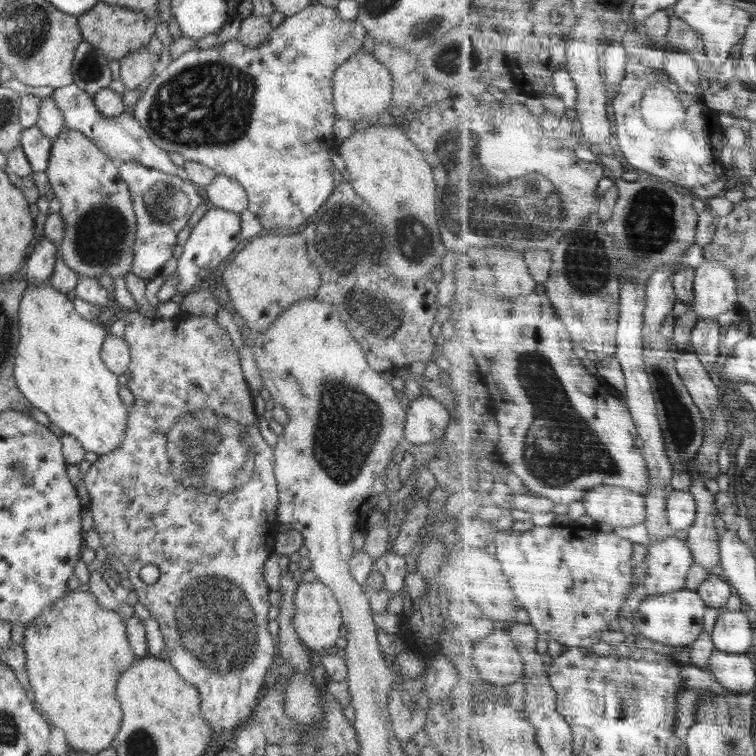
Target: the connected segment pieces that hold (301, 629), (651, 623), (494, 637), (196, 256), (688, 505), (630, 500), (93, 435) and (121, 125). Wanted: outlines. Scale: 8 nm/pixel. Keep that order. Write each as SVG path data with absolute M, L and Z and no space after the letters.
M313 580L300 582L294 593L294 630L298 640L306 649L324 653L335 646L336 640L343 634L340 605L330 588L323 582Z
M684 588L670 594L662 594L646 598L631 616L639 634L646 638L674 648L690 647L704 632L706 610L709 604L697 590Z
M503 626L476 642L473 657L480 674L490 683L513 685L526 674L525 657Z
M218 208L209 209L200 221L192 228L188 240L183 246L183 252L177 262L179 299L185 293L192 291L200 284L211 279L212 270L236 250L236 246L243 240L241 235L241 216Z
M674 490L669 495L669 522L676 530L689 530L699 515L696 496L691 491Z
M605 485L586 492L585 501L588 514L598 522L628 528L649 518L646 496L632 489Z
M28 284L18 308L18 331L20 340L16 348L13 373L20 392L33 408L42 411L50 423L56 424L66 435L77 439L85 453L102 456L119 448L127 430L130 408L122 403L118 395L117 375L106 367L100 356L102 344L108 335L103 325L82 318L66 294L44 284Z
M74 83L62 86L62 88L55 88L51 98L62 111L65 126L72 130L78 130L86 138L93 140L94 144L117 164L134 161L146 165L148 168L155 168L160 172L187 180L184 167L174 164L169 154L154 144L146 129L142 128L142 125L130 113L125 111L120 113L120 116L102 116L95 107L93 98Z

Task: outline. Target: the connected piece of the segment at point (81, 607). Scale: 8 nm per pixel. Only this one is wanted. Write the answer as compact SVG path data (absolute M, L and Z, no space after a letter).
M69 588L26 628L22 646L34 700L40 704L44 718L64 731L64 747L94 755L110 747L123 716L114 692L116 682L138 659L117 610L102 607L96 595L84 588Z

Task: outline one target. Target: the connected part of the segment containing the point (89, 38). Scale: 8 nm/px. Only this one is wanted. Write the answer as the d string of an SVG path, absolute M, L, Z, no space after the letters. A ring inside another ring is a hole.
M101 1L94 8L77 16L78 30L84 42L99 48L109 61L120 61L122 58L133 54L140 48L147 46L154 36L156 21L138 12L117 5L110 5Z

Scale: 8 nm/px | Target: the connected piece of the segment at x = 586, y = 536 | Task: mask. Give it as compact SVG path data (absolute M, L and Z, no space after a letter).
M578 524L534 526L529 531L499 531L495 540L496 557L503 564L503 571L510 578L518 600L529 612L531 623L536 626L542 640L555 640L563 648L584 647L591 650L598 644L610 623L622 614L622 605L627 603L633 589L643 592L642 576L636 579L632 548L634 542L622 536L617 529L607 531L605 528L596 532L587 526Z

